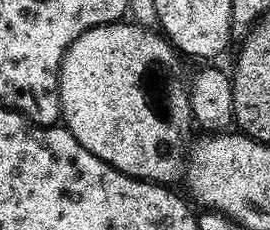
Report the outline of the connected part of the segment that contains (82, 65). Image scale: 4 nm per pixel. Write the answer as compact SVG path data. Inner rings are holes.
M119 20L116 22L106 22L103 26L94 26L90 30L84 31L77 40L64 52L62 63L58 69L58 103L62 109L60 115L61 125L72 136L76 136L76 140L80 140L80 144L84 148L88 148L88 152L92 152L92 156L96 156L100 160L104 160L112 168L116 168L120 172L124 172L133 178L139 178L145 182L156 182L159 184L174 184L174 182L183 177L184 159L188 153L188 139L191 137L190 126L192 127L192 115L190 112L190 91L188 89L187 79L182 79L182 66L178 63L179 55L173 46L161 33L153 34L150 30L145 30L142 26L133 26L130 20Z

